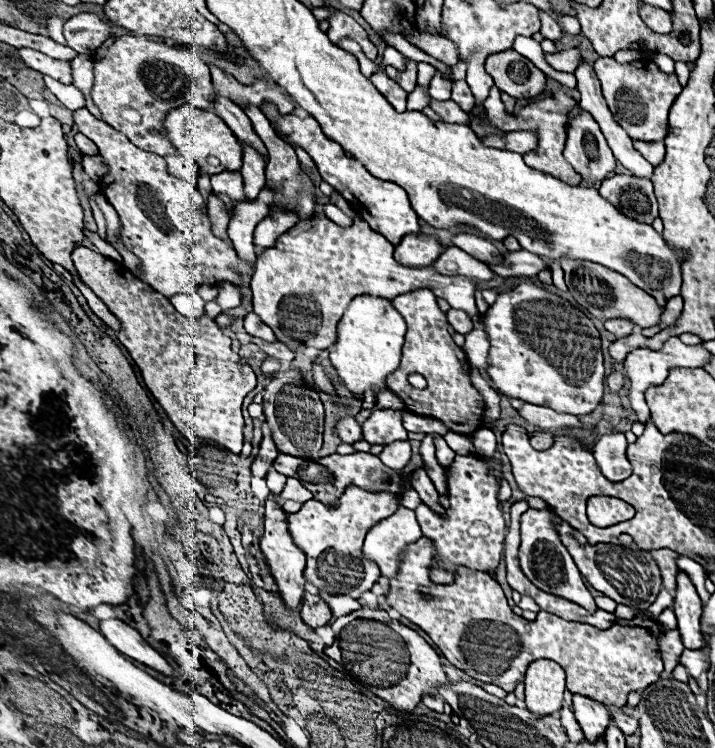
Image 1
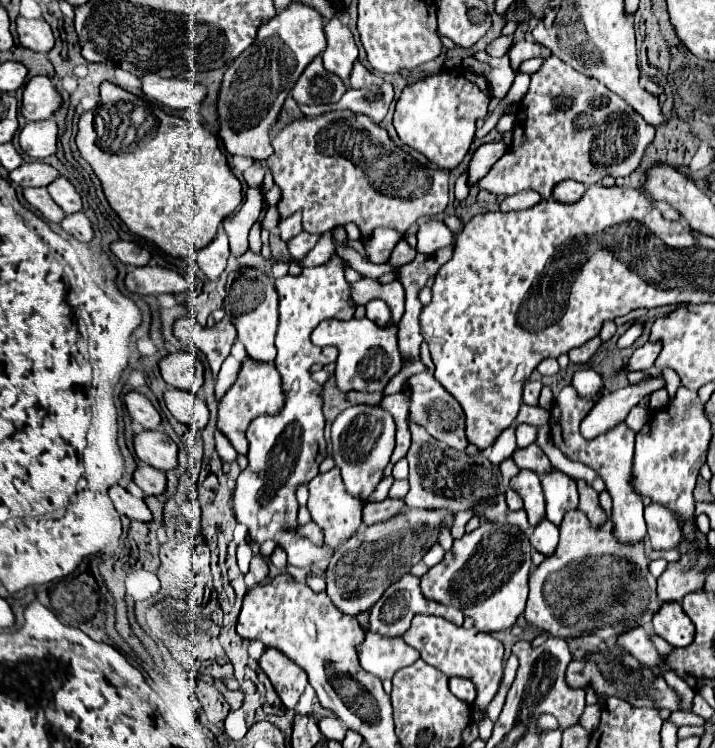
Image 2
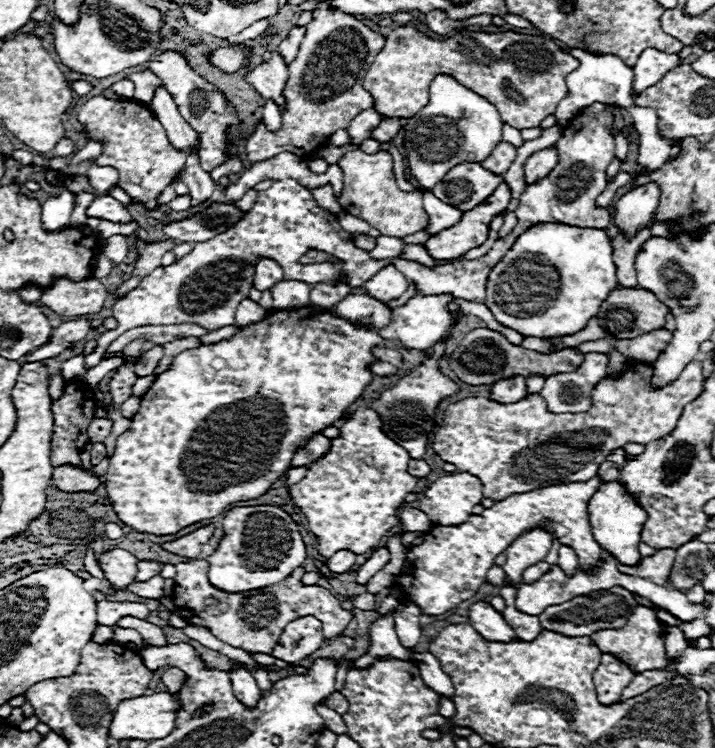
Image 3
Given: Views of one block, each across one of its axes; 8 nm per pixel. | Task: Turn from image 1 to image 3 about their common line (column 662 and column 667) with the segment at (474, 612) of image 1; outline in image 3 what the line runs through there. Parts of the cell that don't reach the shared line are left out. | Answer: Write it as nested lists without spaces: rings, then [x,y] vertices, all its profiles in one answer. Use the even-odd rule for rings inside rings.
[[[636,606],[628,618],[628,624],[624,628],[608,628],[608,630],[596,630],[592,636],[592,642],[602,652],[612,652],[618,660],[624,660],[628,668],[632,668],[634,674],[646,672],[646,670],[660,670],[666,668],[674,674],[674,666],[668,666],[666,662],[666,650],[664,650],[664,626],[656,618],[656,614],[646,606]]]

